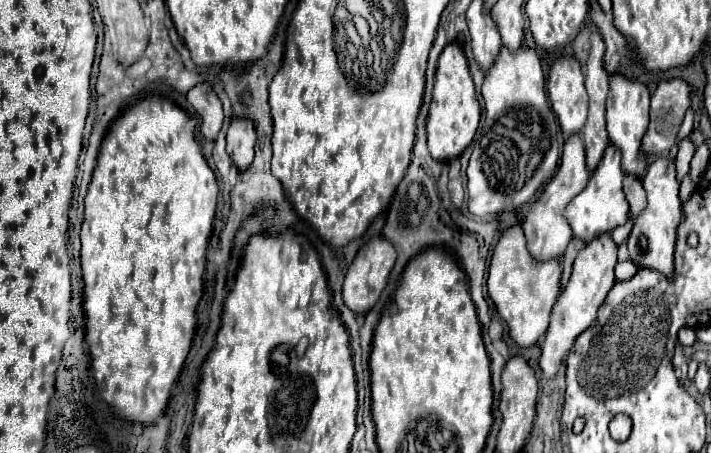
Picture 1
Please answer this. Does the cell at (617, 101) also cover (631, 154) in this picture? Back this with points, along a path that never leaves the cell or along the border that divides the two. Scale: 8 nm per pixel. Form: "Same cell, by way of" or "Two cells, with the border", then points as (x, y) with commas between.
Same cell, by way of (622, 138)

